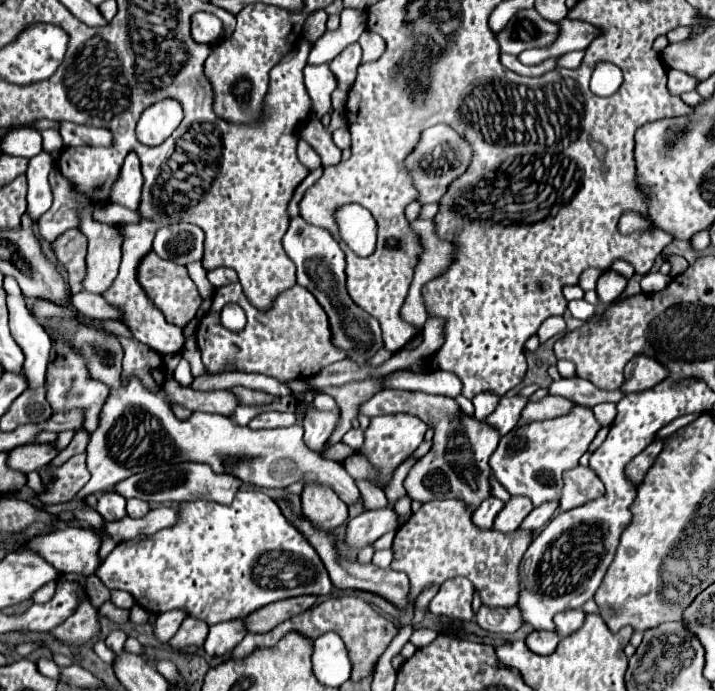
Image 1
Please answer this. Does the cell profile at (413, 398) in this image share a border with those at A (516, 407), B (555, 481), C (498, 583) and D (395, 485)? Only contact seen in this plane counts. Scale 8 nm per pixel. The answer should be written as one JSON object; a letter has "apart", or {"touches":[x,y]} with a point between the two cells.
{"A":{"touches":[493,427]},"B":{"touches":[492,455]},"C":{"touches":[451,498]},"D":{"touches":[408,474]}}

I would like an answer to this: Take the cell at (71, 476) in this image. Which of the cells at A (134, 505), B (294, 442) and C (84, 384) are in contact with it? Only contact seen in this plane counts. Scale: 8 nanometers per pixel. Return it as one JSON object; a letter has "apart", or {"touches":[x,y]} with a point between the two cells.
{"A":"apart","B":{"touches":[89,475]},"C":"apart"}

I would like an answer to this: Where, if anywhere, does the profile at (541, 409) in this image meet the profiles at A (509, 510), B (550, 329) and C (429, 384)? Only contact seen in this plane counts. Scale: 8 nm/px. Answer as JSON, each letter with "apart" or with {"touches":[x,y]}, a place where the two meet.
{"A":"apart","B":"apart","C":"apart"}

